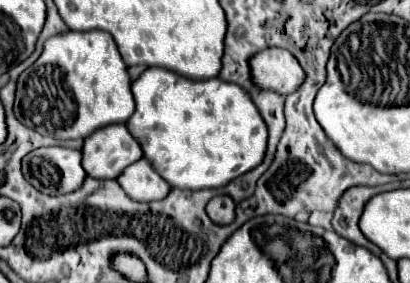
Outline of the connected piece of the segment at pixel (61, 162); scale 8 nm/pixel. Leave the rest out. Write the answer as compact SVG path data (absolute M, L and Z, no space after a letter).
M39 147L21 161L23 177L41 193L63 195L81 187L87 173L81 167L81 151L65 147Z

